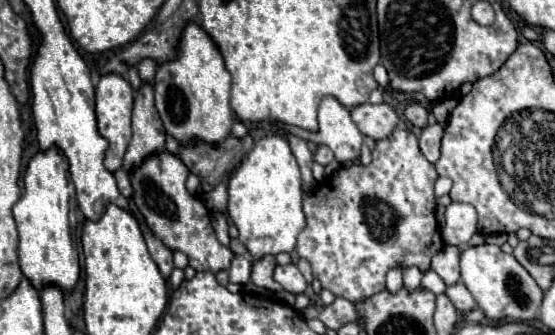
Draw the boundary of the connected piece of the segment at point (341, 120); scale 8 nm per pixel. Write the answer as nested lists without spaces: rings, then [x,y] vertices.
[[[325,96],[319,104],[319,130],[309,132],[296,126],[284,125],[291,134],[297,134],[303,140],[329,146],[337,162],[355,160],[361,154],[363,134],[351,120],[349,108],[345,108],[337,98]]]

